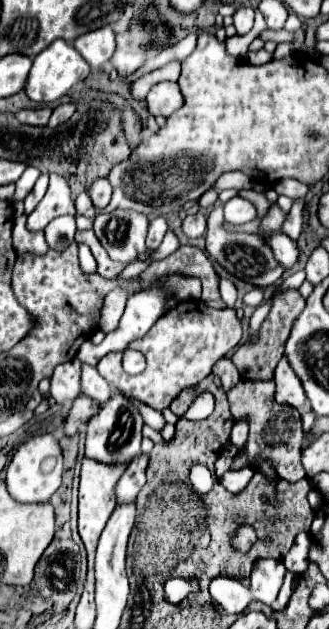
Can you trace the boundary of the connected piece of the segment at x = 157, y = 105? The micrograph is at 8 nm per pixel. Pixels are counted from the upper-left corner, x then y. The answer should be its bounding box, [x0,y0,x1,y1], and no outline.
[148,81,184,117]

